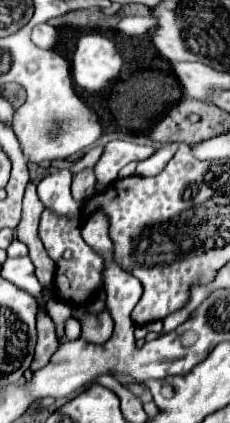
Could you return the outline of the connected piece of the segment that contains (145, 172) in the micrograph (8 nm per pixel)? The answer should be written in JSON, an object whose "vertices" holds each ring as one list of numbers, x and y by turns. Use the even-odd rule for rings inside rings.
{"vertices":[[176,142,158,146,152,156,148,156,146,160,142,160,142,162,138,164,136,174,138,174,138,176,156,176,156,174,166,166,166,162,176,154,176,150,178,150,178,144,176,144]]}

